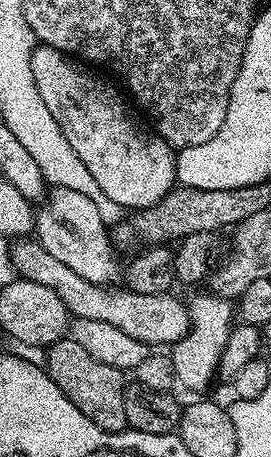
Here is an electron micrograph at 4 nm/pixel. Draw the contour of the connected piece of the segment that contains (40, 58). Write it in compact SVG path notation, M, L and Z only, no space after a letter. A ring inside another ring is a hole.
M35 45L30 59L32 80L36 80L40 100L44 100L48 112L52 112L60 124L64 140L72 144L72 152L84 160L84 168L92 172L96 184L104 188L111 200L116 200L116 204L127 211L137 212L155 205L175 188L174 147L169 146L157 132L146 131L130 115L126 107L127 99L121 89L118 91L112 83L93 74L98 72L51 46Z

